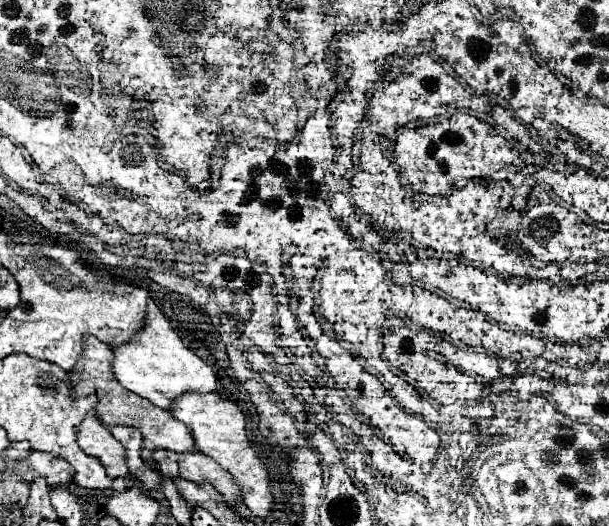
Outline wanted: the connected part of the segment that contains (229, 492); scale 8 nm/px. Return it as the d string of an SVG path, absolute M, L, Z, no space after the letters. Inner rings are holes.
M187 452L187 454L179 454L177 456L179 462L179 476L191 482L209 482L215 490L219 490L223 494L225 500L233 500L239 502L241 500L241 492L235 484L235 480L231 478L231 474L227 470L223 470L215 460L211 460L209 456L205 456L203 452Z

